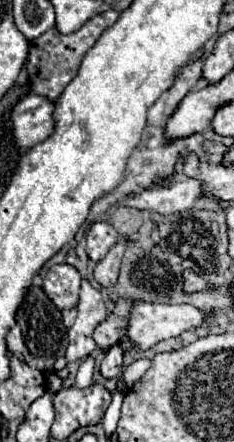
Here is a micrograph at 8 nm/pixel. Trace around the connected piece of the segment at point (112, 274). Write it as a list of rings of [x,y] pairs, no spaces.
[[[120,239],[112,249],[110,253],[94,267],[94,279],[102,285],[102,287],[110,287],[118,281],[118,271],[120,271],[120,263],[122,263],[122,257],[124,257],[124,251],[128,247],[128,241]]]

